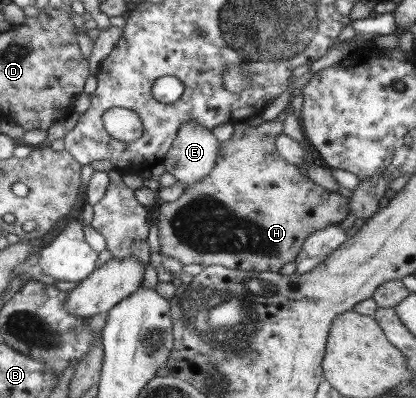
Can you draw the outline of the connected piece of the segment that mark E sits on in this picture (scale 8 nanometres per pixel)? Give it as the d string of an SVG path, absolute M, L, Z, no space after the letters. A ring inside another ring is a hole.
M193 122L182 124L170 150L162 160L162 166L168 174L172 174L182 184L182 188L186 189L200 182L211 172L218 158L219 143L219 140L216 140L216 137L212 136L211 131L207 128L202 128Z

